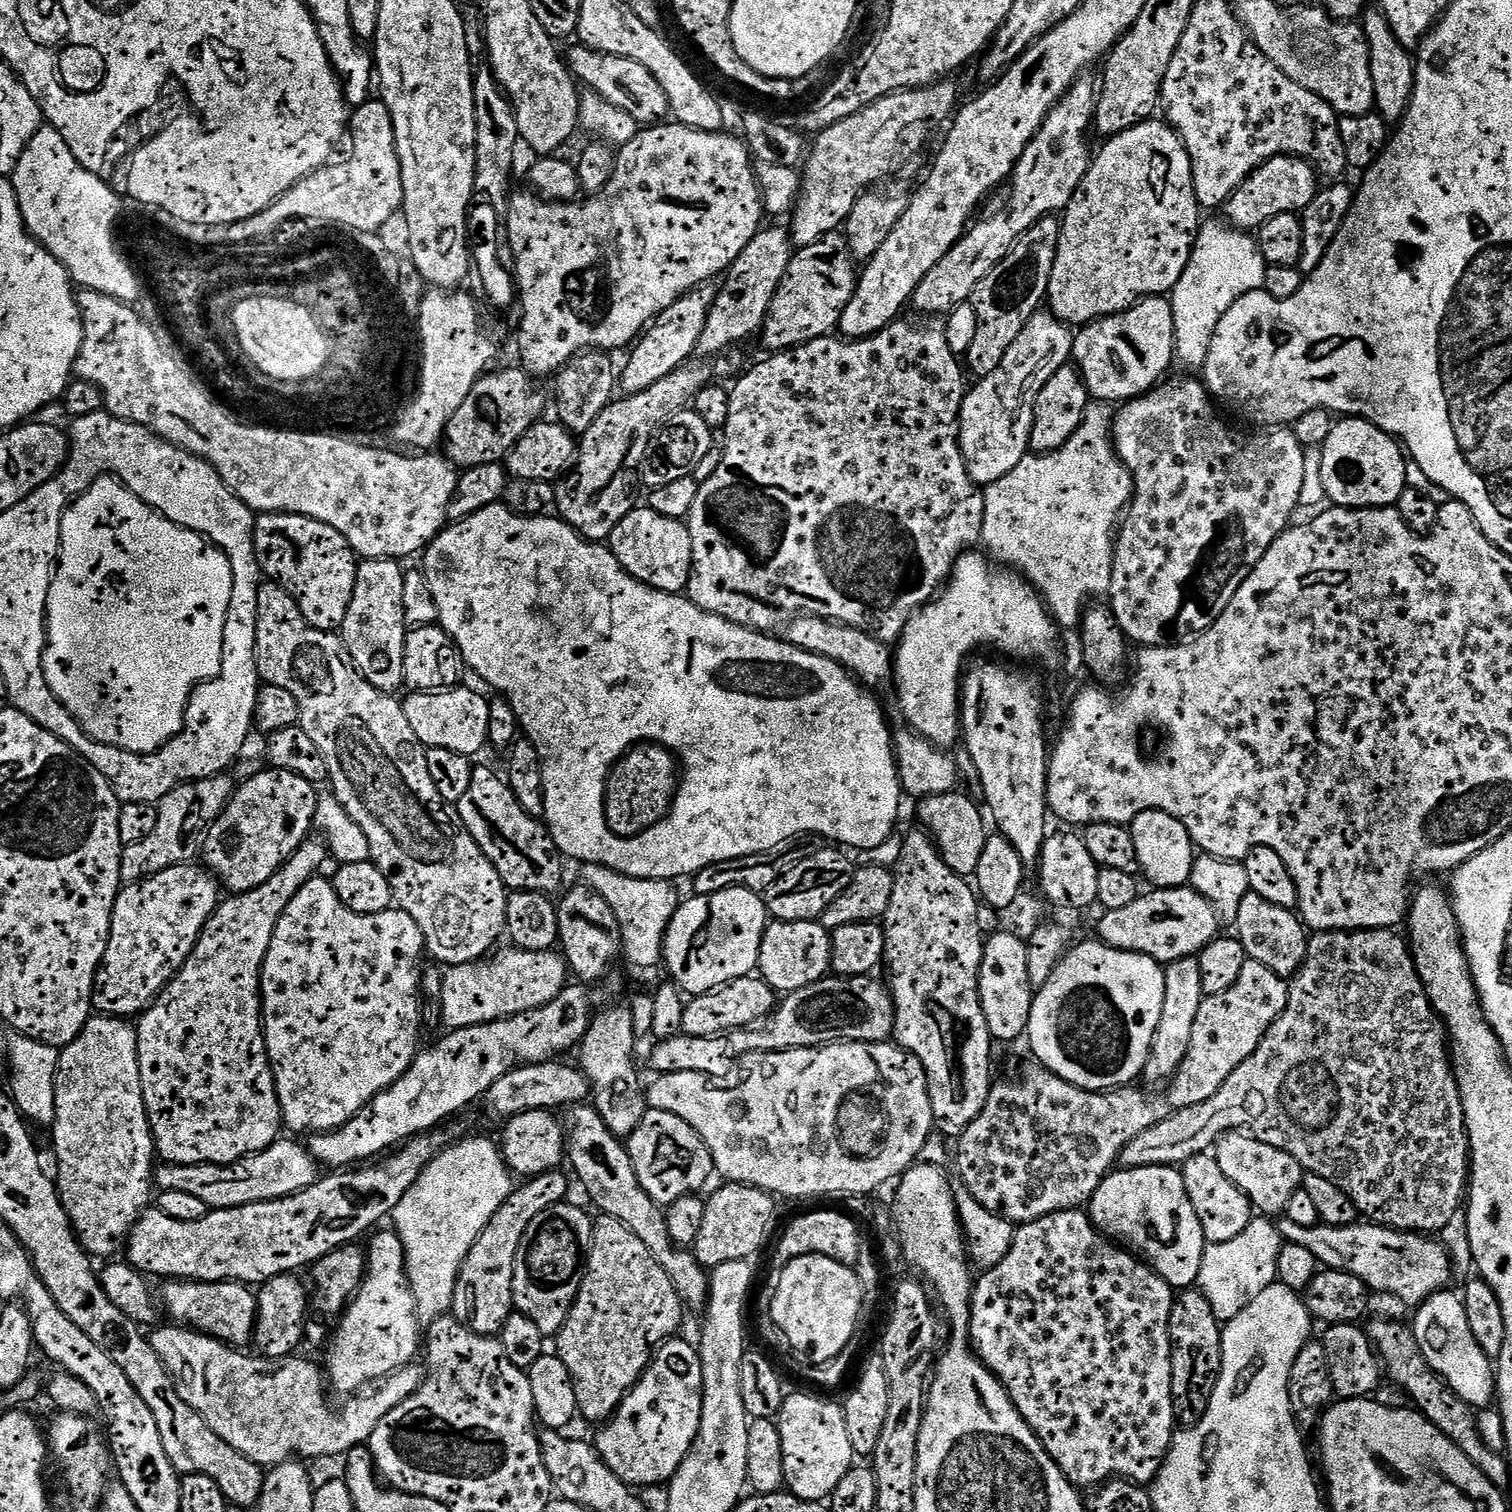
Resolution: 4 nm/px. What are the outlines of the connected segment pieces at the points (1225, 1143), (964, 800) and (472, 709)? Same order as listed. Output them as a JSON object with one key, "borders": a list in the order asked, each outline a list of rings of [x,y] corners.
{"borders":[[[[1240,1130],[1226,1132],[1216,1141],[1214,1159],[1222,1174],[1226,1174],[1226,1178],[1230,1178],[1230,1182],[1234,1182],[1238,1190],[1247,1194],[1253,1209],[1272,1218],[1278,1217],[1279,1212],[1291,1202],[1296,1191],[1301,1191],[1306,1175],[1303,1166],[1288,1152]]],[[[953,790],[953,791],[947,792],[946,794],[938,794],[937,796],[925,796],[925,797],[923,797],[923,799],[921,799],[921,800],[919,801],[919,804],[920,804],[920,816],[921,816],[922,819],[925,820],[926,823],[928,823],[928,828],[929,828],[929,829],[927,828],[927,831],[930,833],[930,836],[931,836],[931,832],[930,832],[930,831],[932,831],[932,836],[933,836],[934,839],[936,839],[936,844],[937,844],[937,845],[935,844],[935,847],[938,849],[940,856],[941,856],[941,857],[944,859],[944,861],[946,862],[946,866],[950,866],[950,870],[951,870],[952,872],[957,872],[957,874],[959,874],[959,875],[962,876],[962,877],[965,877],[965,878],[975,877],[976,871],[978,870],[978,861],[982,859],[982,850],[983,850],[984,847],[986,846],[986,842],[988,841],[988,837],[989,837],[989,835],[990,835],[990,829],[988,829],[987,826],[984,825],[984,816],[985,816],[985,813],[982,811],[981,805],[980,805],[979,803],[977,803],[978,805],[976,805],[975,802],[972,801],[970,797],[968,797],[968,796],[963,796],[963,794],[960,793],[960,790]]],[[[467,686],[451,690],[413,691],[402,707],[414,734],[425,749],[441,748],[456,755],[476,758],[488,740],[488,727],[492,724],[492,712],[488,700],[480,692]]]]}

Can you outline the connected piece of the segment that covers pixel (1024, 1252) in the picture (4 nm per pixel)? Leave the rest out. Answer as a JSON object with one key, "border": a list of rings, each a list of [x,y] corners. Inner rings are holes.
{"border":[[[1084,1210],[1056,1212],[1041,1220],[1021,1224],[1015,1229],[1012,1248],[975,1281],[970,1305],[970,1340],[981,1361],[995,1376],[1000,1377],[1008,1397],[1072,1485],[1100,1486],[1113,1478],[1123,1478],[1134,1484],[1148,1486],[1155,1481],[1164,1459],[1168,1457],[1174,1435],[1172,1419],[1176,1416],[1176,1408],[1172,1405],[1173,1347],[1168,1333],[1174,1289],[1131,1251],[1117,1246],[1107,1235],[1099,1236],[1086,1213]]]}

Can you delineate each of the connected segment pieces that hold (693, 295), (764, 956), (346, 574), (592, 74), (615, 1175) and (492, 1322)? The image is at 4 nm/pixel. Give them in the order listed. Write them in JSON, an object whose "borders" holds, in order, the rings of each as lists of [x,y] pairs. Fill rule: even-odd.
{"borders":[[[[712,284],[693,289],[678,302],[671,304],[658,315],[637,344],[631,349],[631,356],[624,370],[624,378],[637,391],[651,387],[660,379],[675,373],[690,356],[697,351],[699,338],[707,322],[708,313],[717,296],[717,287]]],[[[773,919],[765,928],[758,972],[776,993],[800,994],[796,992],[818,983],[824,975],[829,975],[831,966],[832,938],[829,929],[823,923],[811,920]]],[[[269,512],[256,516],[256,554],[260,561],[263,575],[269,581],[275,582],[293,596],[296,605],[304,615],[303,623],[310,628],[317,628],[323,632],[335,633],[336,627],[344,624],[348,607],[354,594],[358,557],[352,547],[346,542],[338,530],[326,526],[317,520],[305,516],[286,516],[278,512]]],[[[579,42],[573,44],[567,52],[565,50],[564,61],[569,72],[579,83],[599,93],[616,107],[627,111],[640,126],[661,123],[669,117],[671,108],[668,95],[658,80],[641,63],[610,55],[608,52],[594,51]]],[[[586,1104],[575,1105],[569,1114],[570,1124],[566,1126],[566,1158],[574,1165],[585,1190],[600,1208],[598,1210],[603,1215],[618,1218],[632,1233],[642,1239],[642,1244],[666,1270],[672,1284],[681,1290],[685,1301],[696,1300],[699,1296],[700,1299],[705,1297],[709,1292],[707,1271],[691,1251],[674,1248],[668,1224],[669,1217],[663,1207],[656,1204],[642,1189],[627,1147],[609,1130],[595,1107]]],[[[492,1216],[490,1222],[479,1234],[479,1238],[470,1248],[459,1272],[452,1314],[472,1332],[478,1335],[499,1335],[505,1321],[513,1314],[515,1303],[513,1298],[514,1266],[523,1249],[523,1243],[524,1236],[518,1236],[518,1240],[516,1240],[512,1230],[510,1230],[510,1234],[506,1234],[506,1220],[496,1220],[495,1216]]]]}

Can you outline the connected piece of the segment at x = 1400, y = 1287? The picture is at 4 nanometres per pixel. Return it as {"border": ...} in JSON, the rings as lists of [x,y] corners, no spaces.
{"border":[[[1353,1222],[1343,1228],[1319,1227],[1303,1228],[1300,1224],[1292,1224],[1288,1230],[1286,1228],[1286,1236],[1291,1243],[1305,1247],[1325,1269],[1339,1269],[1350,1275],[1356,1275],[1373,1293],[1389,1292],[1404,1304],[1419,1306],[1436,1292],[1445,1291],[1449,1287],[1448,1279],[1452,1276],[1452,1264],[1448,1261],[1447,1250],[1436,1241],[1439,1239],[1415,1232],[1398,1232],[1394,1228],[1382,1228],[1379,1224],[1371,1222]]]}

